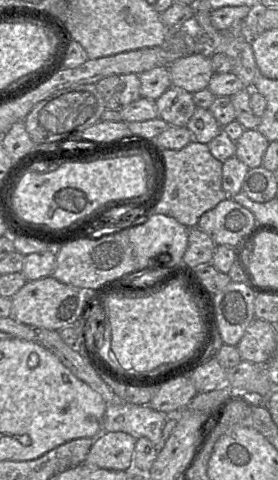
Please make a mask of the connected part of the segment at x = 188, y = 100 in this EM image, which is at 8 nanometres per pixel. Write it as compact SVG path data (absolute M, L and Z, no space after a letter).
M173 85L155 100L155 104L158 117L175 127L185 127L196 109L193 93Z

